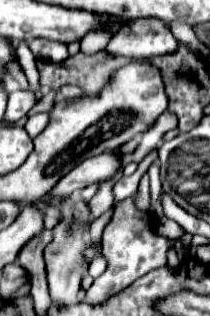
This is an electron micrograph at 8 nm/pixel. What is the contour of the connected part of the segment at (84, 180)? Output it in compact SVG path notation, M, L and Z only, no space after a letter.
M100 154L94 158L86 158L80 162L80 166L74 166L68 176L60 178L60 182L52 188L52 194L60 196L70 196L74 190L82 190L90 184L98 184L118 170L120 162L114 154Z

